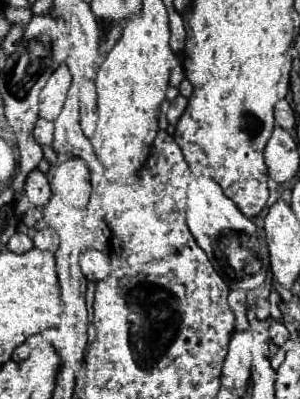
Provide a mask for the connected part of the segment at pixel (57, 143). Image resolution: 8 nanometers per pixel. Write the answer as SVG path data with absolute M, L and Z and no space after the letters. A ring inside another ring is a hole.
M75 87L69 91L67 101L63 105L63 111L55 119L53 149L57 153L71 153L71 155L77 155L77 157L85 159L91 173L95 173L95 169L103 171L101 161L97 159L89 137L85 137L81 127L79 127L79 99L77 99L77 89ZM93 165L99 165L99 167L93 167Z

